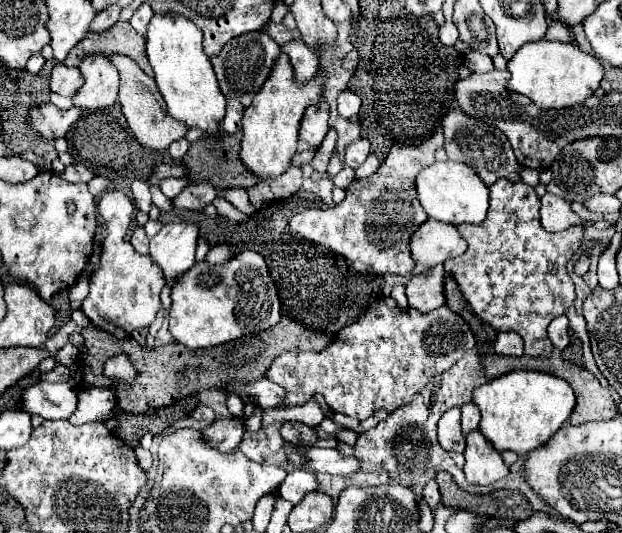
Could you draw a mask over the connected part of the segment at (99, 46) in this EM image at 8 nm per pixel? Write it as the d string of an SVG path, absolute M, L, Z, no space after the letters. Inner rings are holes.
M117 22L105 32L89 32L65 58L65 66L79 66L91 54L127 54L133 58L141 70L153 76L149 60L145 56L145 38L139 36L129 22Z

